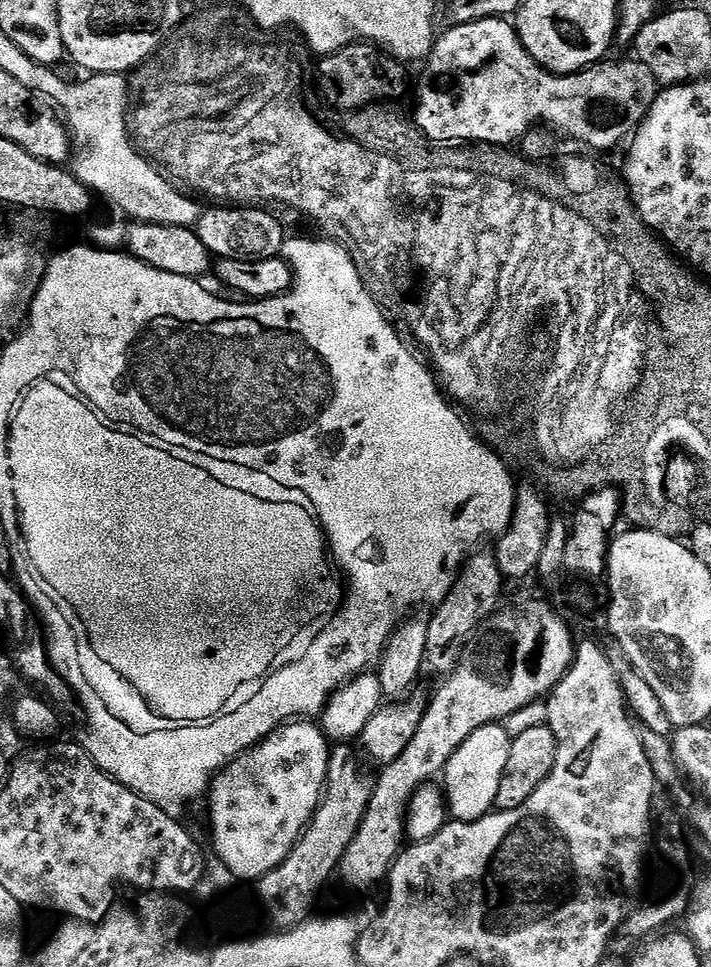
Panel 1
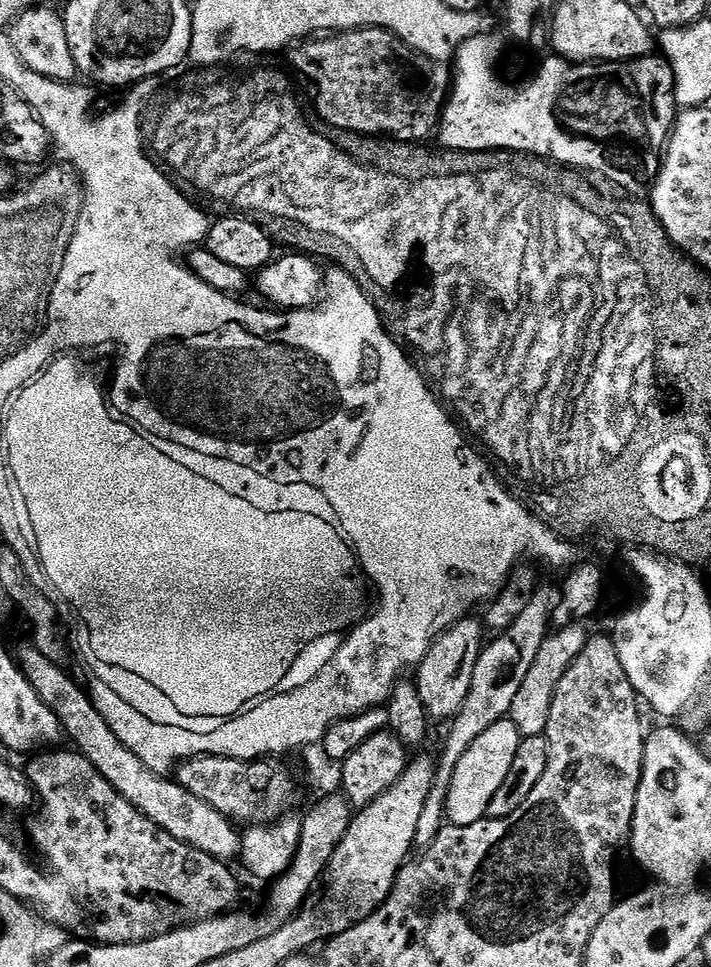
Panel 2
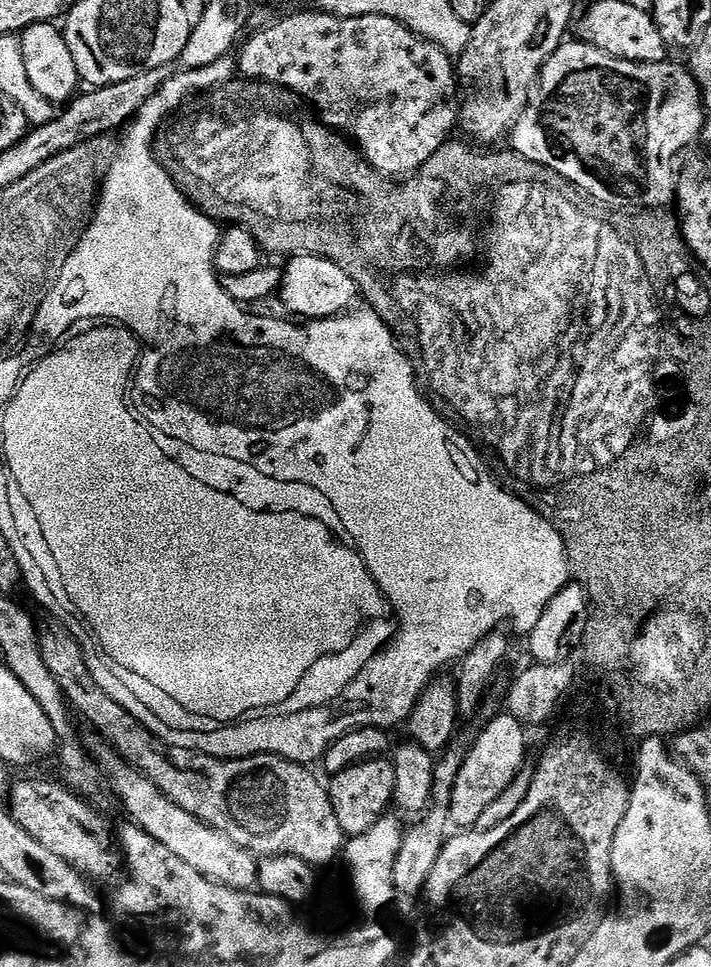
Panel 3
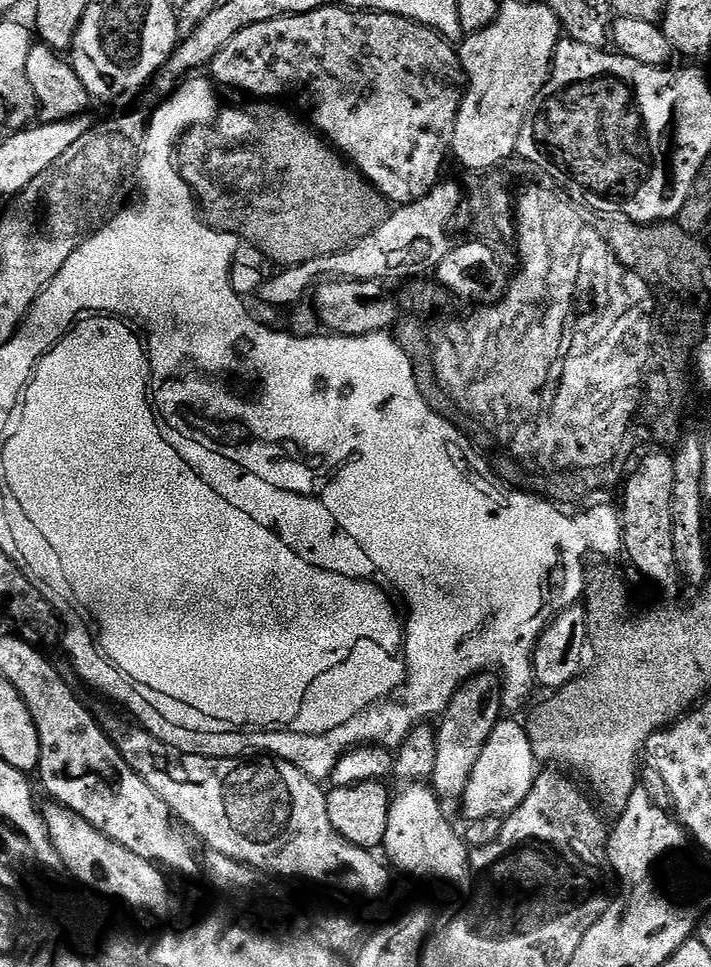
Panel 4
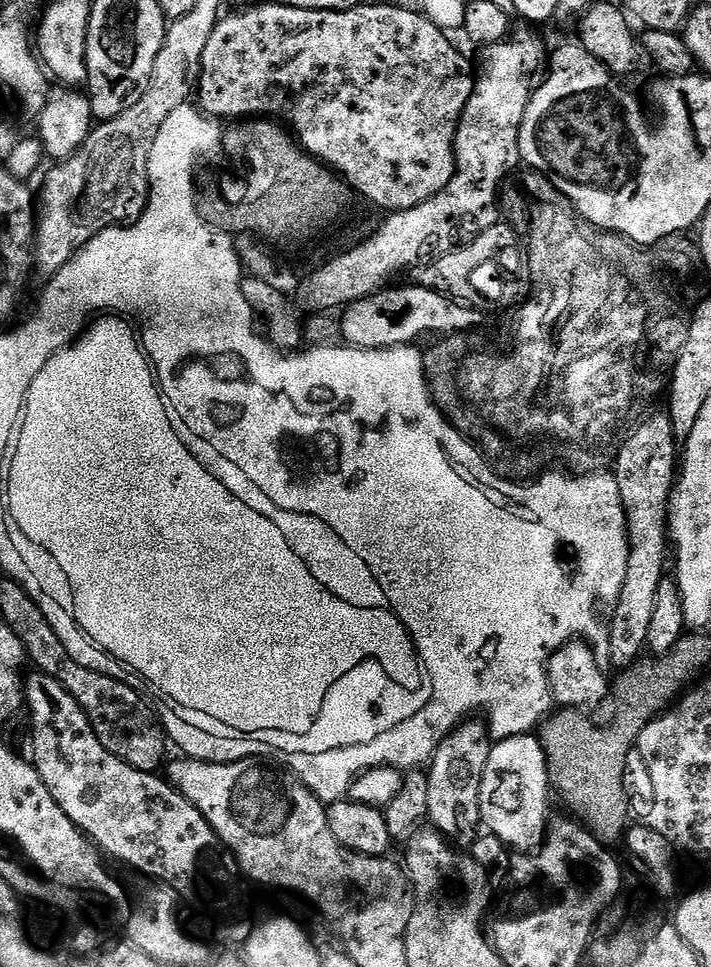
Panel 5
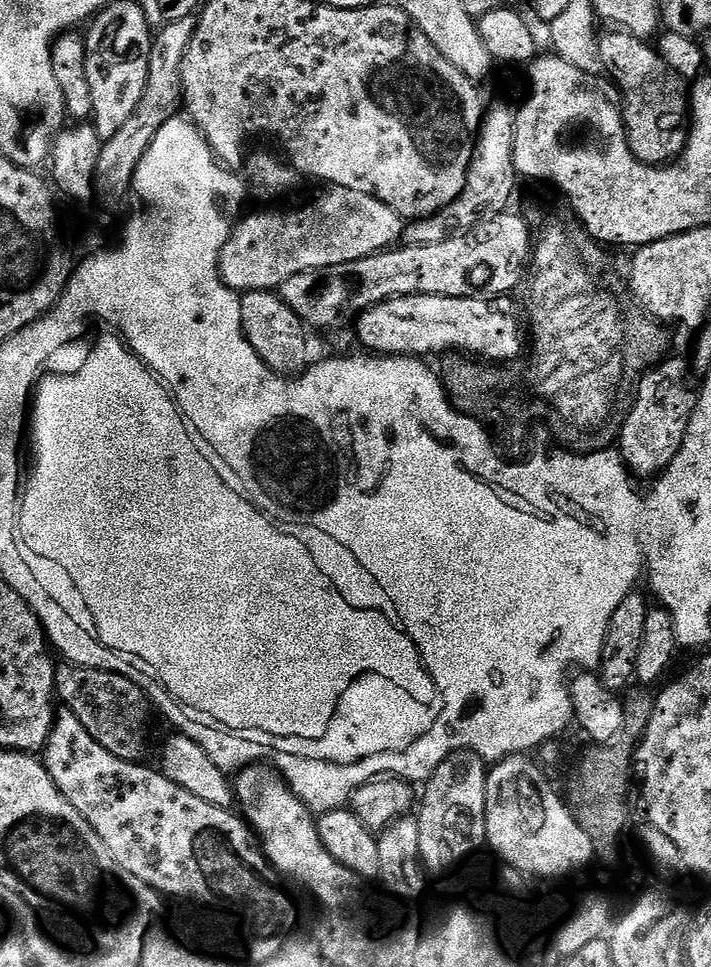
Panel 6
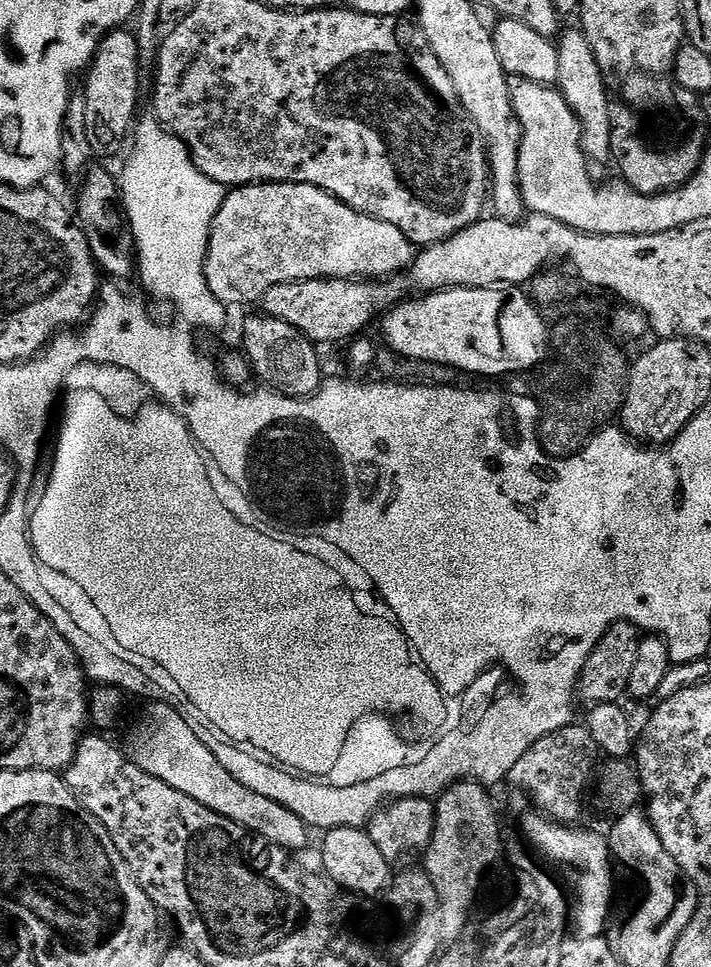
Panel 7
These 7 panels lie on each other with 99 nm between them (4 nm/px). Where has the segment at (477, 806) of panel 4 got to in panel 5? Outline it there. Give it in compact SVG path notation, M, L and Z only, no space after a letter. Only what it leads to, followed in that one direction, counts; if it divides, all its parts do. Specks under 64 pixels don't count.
M535 735L511 736L505 740L496 740L490 750L490 758L486 758L486 770L482 774L482 790L480 791L480 819L483 827L491 835L496 836L505 846L528 854L539 849L544 843L546 829L549 827L548 799L554 796L554 789L548 775L548 755Z

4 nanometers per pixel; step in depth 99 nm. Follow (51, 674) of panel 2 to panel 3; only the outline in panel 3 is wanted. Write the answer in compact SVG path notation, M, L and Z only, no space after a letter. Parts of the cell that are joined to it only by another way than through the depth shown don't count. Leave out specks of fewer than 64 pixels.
M92 734L92 737L87 737L86 747L88 755L96 761L107 783L108 780L112 783L113 790L132 815L129 816L131 823L146 829L151 836L158 838L158 842L162 842L162 846L169 847L178 858L211 880L237 890L252 890L259 885L259 861L252 852L236 844L222 830L200 820L190 810L180 808L145 772L125 760L104 736Z

